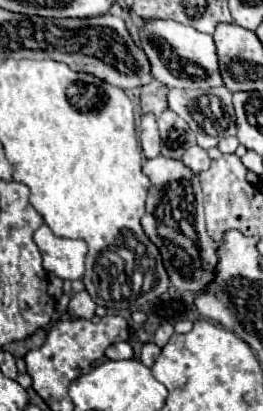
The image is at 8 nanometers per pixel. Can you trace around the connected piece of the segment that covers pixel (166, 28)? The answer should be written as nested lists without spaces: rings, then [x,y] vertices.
[[[143,19],[143,25],[139,29],[139,45],[151,63],[153,79],[165,83],[167,87],[211,89],[223,85],[219,77],[213,37],[197,31],[195,27],[179,25],[179,21],[171,19],[155,19],[155,21]]]

